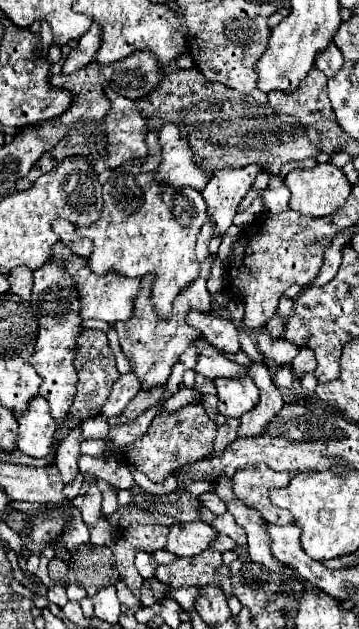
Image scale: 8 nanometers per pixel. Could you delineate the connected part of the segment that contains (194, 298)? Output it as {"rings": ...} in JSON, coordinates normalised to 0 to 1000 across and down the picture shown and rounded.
{"rings":[[[579,405],[579,412],[568,412],[568,418],[557,418],[557,437],[518,456],[518,463],[490,469],[485,488],[479,488],[479,498],[468,507],[446,507],[435,501],[435,491],[423,488],[423,444],[412,444],[412,437],[401,437],[384,472],[373,479],[368,504],[357,510],[329,510],[318,517],[329,539],[334,539],[340,561],[357,568],[368,590],[390,599],[396,618],[418,618],[429,612],[462,609],[474,599],[474,587],[496,574],[496,568],[535,545],[563,539],[557,526],[546,526],[540,520],[524,520],[518,501],[524,501],[524,494],[540,494],[540,491],[557,498],[591,498],[591,482],[585,482],[585,466],[574,459],[574,447],[585,440],[585,424],[591,424],[596,412],[602,412],[602,405]]]}

